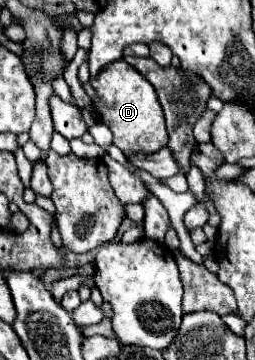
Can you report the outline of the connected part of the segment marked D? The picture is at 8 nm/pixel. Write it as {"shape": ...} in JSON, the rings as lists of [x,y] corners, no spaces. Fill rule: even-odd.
{"shape":[[[123,59],[111,63],[91,79],[101,103],[97,107],[97,119],[103,121],[113,131],[113,145],[117,145],[125,155],[129,153],[155,153],[167,145],[165,119],[161,113],[161,105],[157,101],[155,89]]]}

